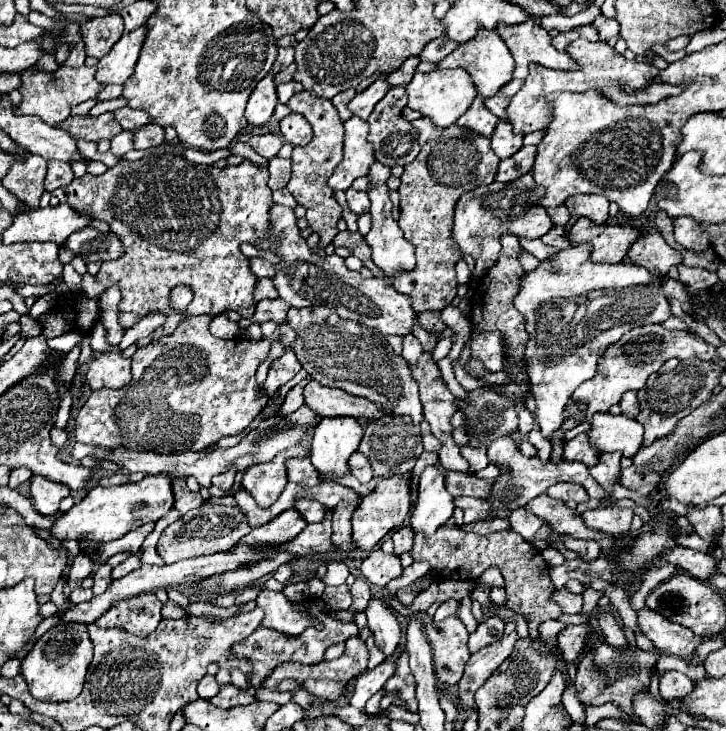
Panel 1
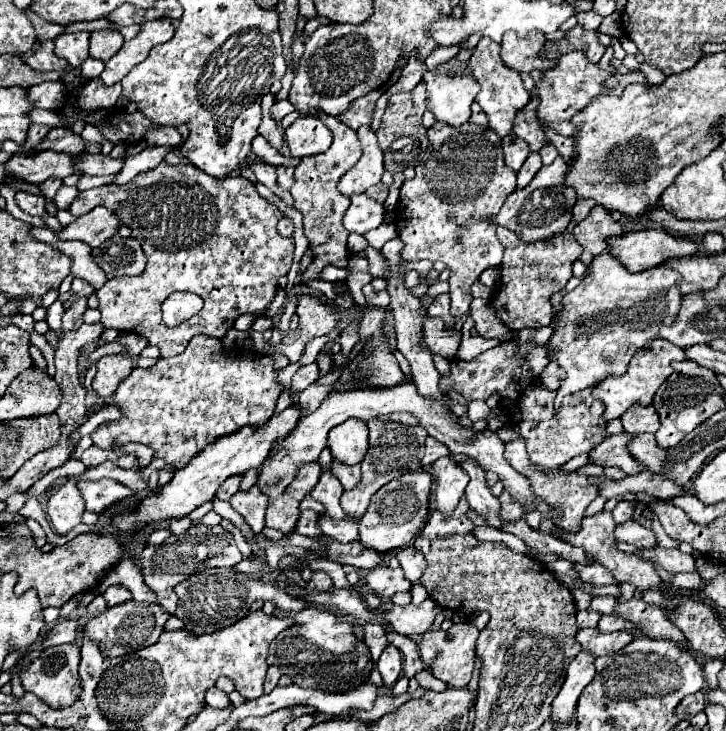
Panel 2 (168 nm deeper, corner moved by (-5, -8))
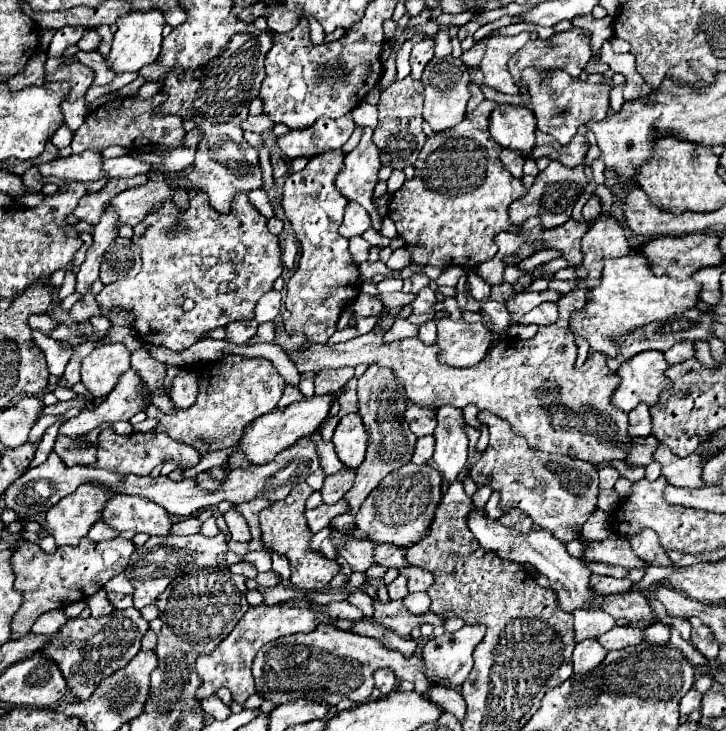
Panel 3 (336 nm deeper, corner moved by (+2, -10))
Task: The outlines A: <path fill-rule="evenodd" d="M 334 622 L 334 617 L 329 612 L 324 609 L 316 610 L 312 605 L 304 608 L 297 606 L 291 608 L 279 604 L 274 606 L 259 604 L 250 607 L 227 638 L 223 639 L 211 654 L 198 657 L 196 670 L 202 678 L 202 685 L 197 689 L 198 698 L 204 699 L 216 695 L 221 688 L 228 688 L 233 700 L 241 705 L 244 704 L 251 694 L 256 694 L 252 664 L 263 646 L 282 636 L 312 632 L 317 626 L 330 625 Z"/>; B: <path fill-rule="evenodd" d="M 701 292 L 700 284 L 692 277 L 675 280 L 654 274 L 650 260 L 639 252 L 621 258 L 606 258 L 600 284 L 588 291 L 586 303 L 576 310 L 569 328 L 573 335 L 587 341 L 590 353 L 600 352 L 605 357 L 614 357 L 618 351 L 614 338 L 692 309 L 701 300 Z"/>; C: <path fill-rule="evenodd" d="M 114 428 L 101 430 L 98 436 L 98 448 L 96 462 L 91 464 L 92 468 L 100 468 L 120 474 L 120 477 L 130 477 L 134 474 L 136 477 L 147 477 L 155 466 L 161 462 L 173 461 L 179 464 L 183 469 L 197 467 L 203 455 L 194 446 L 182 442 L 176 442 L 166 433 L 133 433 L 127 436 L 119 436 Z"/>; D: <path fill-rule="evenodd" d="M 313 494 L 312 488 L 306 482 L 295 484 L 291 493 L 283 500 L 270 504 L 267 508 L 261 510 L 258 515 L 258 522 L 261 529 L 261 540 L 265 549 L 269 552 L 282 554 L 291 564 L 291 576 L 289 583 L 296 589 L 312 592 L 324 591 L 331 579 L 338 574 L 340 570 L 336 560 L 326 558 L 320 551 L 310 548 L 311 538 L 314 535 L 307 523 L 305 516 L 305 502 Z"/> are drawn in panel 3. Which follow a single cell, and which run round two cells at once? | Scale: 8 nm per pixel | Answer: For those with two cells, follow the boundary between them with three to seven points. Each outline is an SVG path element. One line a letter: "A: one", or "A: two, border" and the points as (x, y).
A: one
B: one
C: one
D: one

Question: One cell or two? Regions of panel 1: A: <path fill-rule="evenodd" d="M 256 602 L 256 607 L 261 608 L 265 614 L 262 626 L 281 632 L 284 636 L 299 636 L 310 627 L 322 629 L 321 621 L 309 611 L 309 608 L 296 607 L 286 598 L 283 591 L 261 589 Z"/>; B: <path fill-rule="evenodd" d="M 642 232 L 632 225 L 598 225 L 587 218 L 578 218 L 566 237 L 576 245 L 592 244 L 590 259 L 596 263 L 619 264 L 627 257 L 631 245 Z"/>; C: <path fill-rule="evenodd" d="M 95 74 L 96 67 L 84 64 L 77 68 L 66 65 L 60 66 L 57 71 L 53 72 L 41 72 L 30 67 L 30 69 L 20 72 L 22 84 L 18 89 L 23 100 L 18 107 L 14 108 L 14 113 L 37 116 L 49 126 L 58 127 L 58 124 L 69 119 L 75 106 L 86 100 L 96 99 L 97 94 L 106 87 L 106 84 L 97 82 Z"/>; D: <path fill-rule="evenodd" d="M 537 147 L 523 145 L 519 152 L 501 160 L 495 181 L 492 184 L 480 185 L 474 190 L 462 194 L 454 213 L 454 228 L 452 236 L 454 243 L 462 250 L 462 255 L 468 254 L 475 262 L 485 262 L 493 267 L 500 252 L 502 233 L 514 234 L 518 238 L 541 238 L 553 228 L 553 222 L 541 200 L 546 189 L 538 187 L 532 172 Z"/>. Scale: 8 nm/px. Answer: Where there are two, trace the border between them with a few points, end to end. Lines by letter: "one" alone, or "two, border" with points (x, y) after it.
A: one
B: one
C: one
D: two, border (530, 171), (508, 182), (495, 181)

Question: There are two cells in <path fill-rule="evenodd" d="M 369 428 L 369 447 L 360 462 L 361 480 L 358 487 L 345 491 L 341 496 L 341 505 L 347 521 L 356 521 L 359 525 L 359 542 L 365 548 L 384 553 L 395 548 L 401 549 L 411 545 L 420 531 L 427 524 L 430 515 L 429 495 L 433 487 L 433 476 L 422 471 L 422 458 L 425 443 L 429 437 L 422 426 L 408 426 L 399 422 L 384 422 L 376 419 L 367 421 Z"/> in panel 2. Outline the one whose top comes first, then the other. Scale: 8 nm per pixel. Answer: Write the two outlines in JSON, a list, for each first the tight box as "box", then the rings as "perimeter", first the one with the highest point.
[{"box":[341,419,429,522],"perimeter":[[[376,419],[367,421],[369,428],[369,447],[360,462],[361,480],[358,487],[345,491],[341,496],[341,505],[347,521],[359,522],[373,501],[374,494],[381,491],[390,480],[398,479],[407,472],[422,471],[422,458],[425,443],[429,437],[422,426],[408,426],[399,422],[384,422]]]},{"box":[359,471,433,553],"perimeter":[[[426,471],[407,472],[398,479],[390,480],[381,491],[376,492],[365,516],[359,520],[359,542],[365,548],[384,553],[395,548],[411,545],[427,524],[430,515],[429,495],[433,487],[433,476]]]}]

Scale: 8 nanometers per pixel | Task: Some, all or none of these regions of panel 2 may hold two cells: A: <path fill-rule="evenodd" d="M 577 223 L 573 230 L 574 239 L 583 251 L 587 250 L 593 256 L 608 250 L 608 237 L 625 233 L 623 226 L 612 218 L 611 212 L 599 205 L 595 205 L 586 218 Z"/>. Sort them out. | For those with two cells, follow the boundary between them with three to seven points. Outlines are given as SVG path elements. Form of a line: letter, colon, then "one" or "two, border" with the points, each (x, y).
A: one

